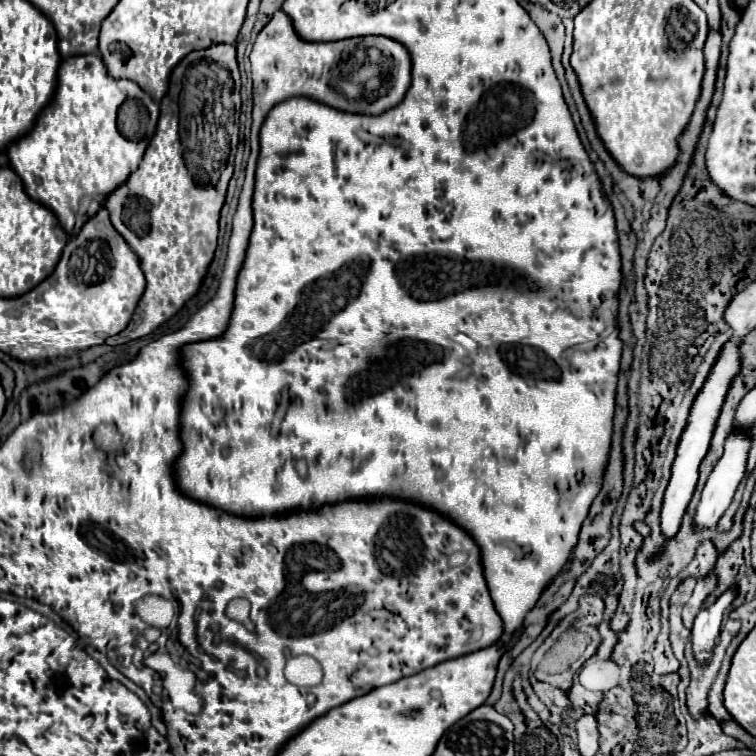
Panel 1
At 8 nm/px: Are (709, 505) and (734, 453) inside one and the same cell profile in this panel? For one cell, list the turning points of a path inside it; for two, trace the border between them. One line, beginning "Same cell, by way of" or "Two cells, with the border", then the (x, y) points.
Same cell, by way of (724, 479)

